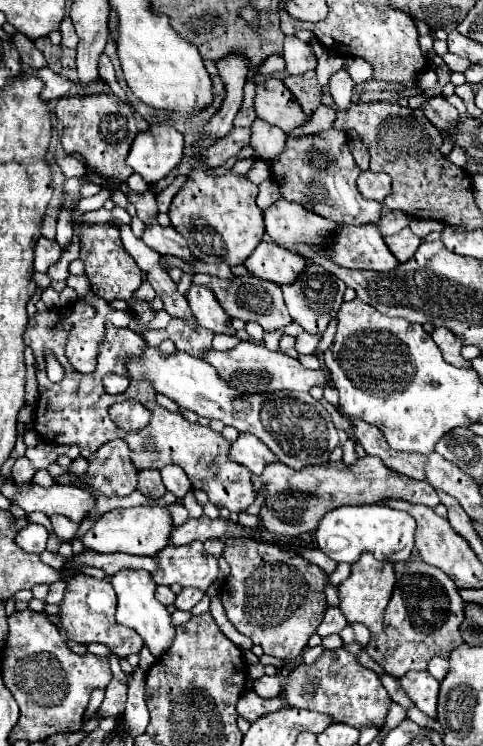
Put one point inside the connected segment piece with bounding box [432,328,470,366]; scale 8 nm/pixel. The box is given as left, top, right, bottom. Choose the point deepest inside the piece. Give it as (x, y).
(448, 343)

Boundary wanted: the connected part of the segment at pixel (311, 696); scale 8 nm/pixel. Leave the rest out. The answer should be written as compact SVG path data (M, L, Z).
M344 646L326 650L312 666L300 664L288 676L286 688L282 692L286 704L294 708L306 708L332 718L332 722L344 722L362 730L364 726L382 728L392 698L382 686L378 674L370 668L364 668L358 662L358 656L350 654Z

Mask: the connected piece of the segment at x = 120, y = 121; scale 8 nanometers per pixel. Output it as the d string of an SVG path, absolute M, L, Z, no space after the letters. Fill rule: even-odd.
M72 94L56 102L56 118L62 122L62 146L68 154L82 154L86 166L108 180L128 180L128 176L134 172L126 164L132 140L138 132L148 128L148 122L132 106L120 102L120 98L114 94L94 94L86 98L82 98L82 94Z

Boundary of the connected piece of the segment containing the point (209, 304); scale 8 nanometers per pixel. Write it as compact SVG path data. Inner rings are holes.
M192 284L186 298L188 298L192 314L194 314L194 318L198 320L200 326L204 326L204 328L208 328L212 332L236 334L232 324L230 324L230 318L226 316L226 312L218 304L218 300L216 300L216 296L212 294L210 288Z

